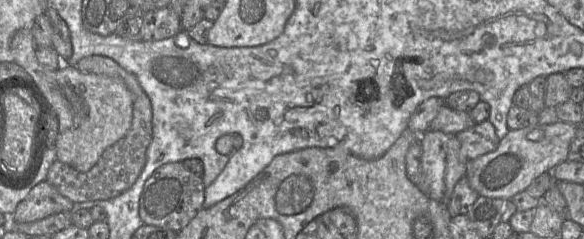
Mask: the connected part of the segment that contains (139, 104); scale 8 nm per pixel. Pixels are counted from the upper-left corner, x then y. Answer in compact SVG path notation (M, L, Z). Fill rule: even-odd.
M90 55L80 59L75 66L83 73L101 74L122 80L130 90L133 100L133 117L129 131L108 147L89 171L78 171L59 160L54 161L49 167L45 181L74 204L79 204L115 198L134 185L144 168L147 149L152 140L153 112L151 101L136 76L127 72L113 59L102 55Z

